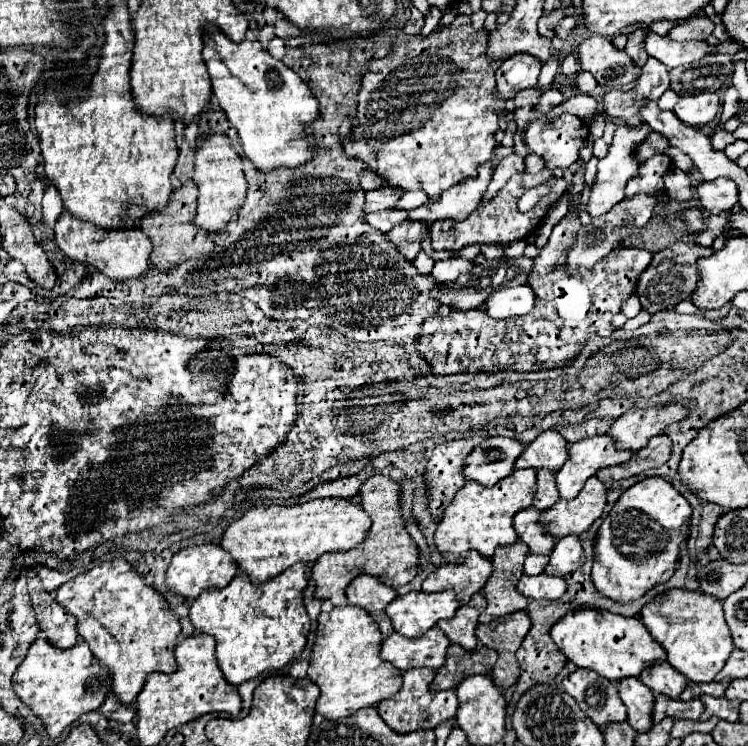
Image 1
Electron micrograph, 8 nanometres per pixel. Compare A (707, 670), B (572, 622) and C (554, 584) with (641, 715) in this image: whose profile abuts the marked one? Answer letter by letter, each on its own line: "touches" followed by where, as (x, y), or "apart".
A: apart
B: touches (627, 678)
C: apart

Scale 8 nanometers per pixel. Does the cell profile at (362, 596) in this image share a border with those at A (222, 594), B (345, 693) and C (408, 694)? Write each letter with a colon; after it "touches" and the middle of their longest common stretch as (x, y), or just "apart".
A: apart
B: touches (362, 609)
C: apart

